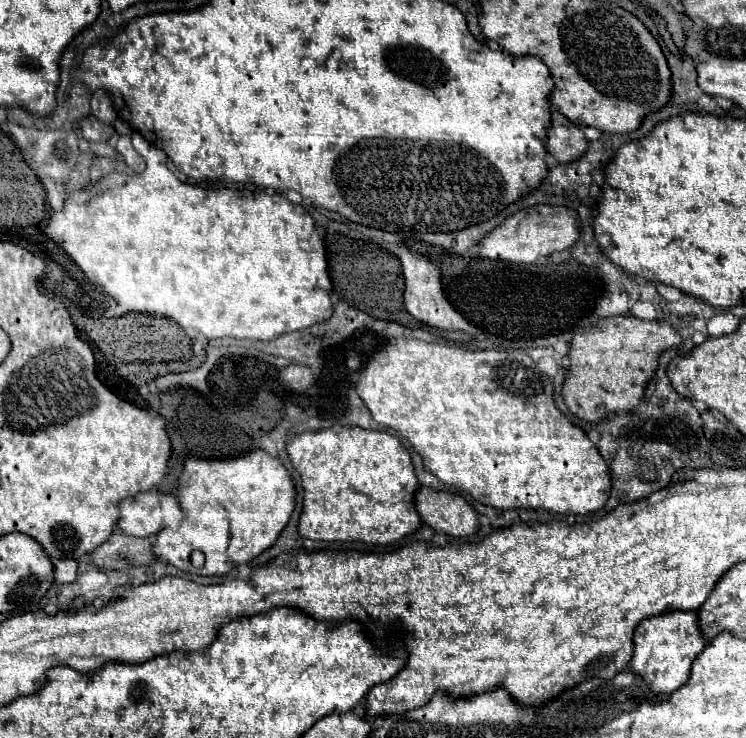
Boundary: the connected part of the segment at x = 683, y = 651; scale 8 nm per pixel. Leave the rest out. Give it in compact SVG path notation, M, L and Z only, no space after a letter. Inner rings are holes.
M674 610L646 618L640 626L636 626L630 670L638 674L654 694L670 694L688 680L692 660L706 648L706 644L708 640L700 634L696 612Z

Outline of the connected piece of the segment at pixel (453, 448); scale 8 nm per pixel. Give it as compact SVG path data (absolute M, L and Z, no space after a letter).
M398 338L394 342L388 342L384 348L380 348L370 358L368 366L362 370L360 380L356 382L356 392L370 408L376 422L394 428L406 442L410 442L416 452L422 456L426 470L430 470L434 476L438 476L444 484L450 484L462 492L468 492L478 502L494 506L494 508L544 508L556 514L588 514L602 510L606 506L606 500L610 496L610 474L608 464L604 458L600 458L600 452L590 442L586 432L570 422L556 406L554 402L554 382L550 376L546 376L536 362L524 352L524 350L484 350L484 352L472 352L460 346L444 346L438 342L424 342L418 338Z

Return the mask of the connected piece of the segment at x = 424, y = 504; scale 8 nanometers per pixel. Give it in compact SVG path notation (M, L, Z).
M420 488L416 492L416 510L424 524L456 538L472 536L480 528L478 512L460 492Z

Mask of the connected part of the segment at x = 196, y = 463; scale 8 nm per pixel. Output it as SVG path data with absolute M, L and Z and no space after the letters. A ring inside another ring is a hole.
M260 444L258 448L240 454L232 460L188 460L180 476L180 488L176 494L182 510L186 512L186 518L178 528L164 528L160 534L156 534L154 554L166 558L170 564L174 564L184 572L200 576L226 574L238 564L258 558L282 534L296 506L296 484L290 472L278 458L264 452ZM194 550L200 550L206 556L206 562L200 568L196 568L190 560Z

